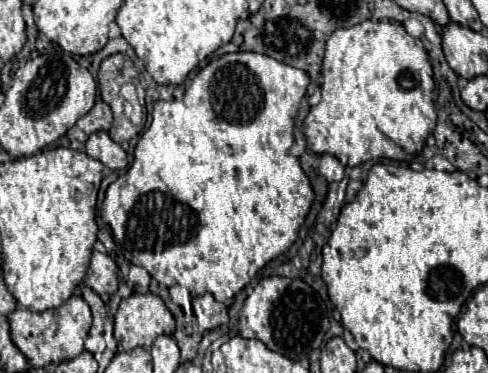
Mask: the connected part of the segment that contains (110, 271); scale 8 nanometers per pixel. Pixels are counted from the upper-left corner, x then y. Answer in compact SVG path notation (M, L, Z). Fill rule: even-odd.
M94 251L84 283L90 289L94 289L98 295L116 293L116 289L118 289L118 267L116 267L116 263L106 253Z

